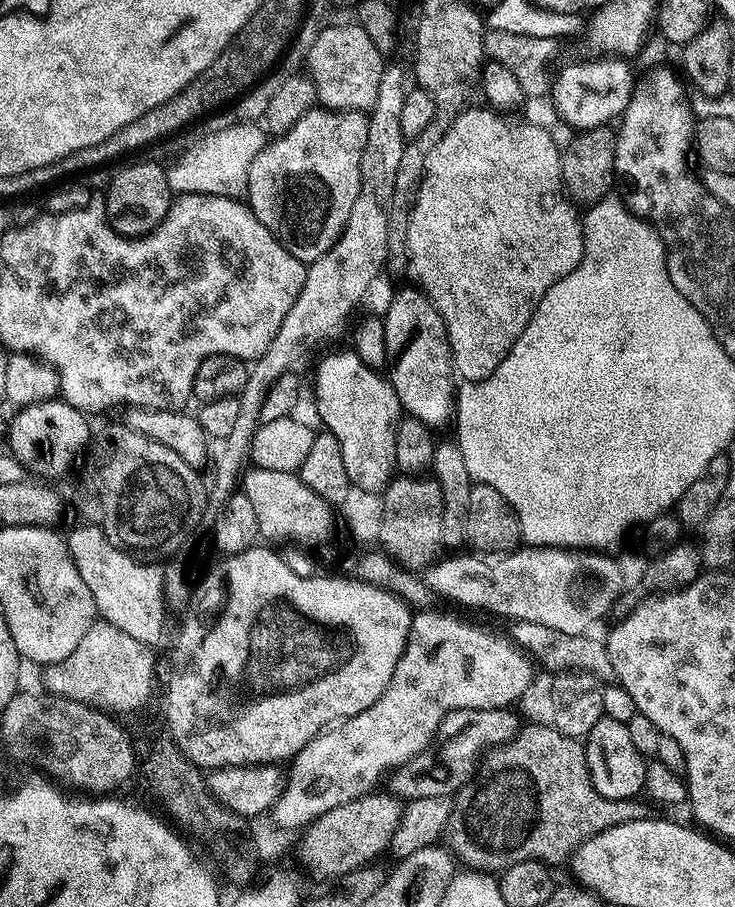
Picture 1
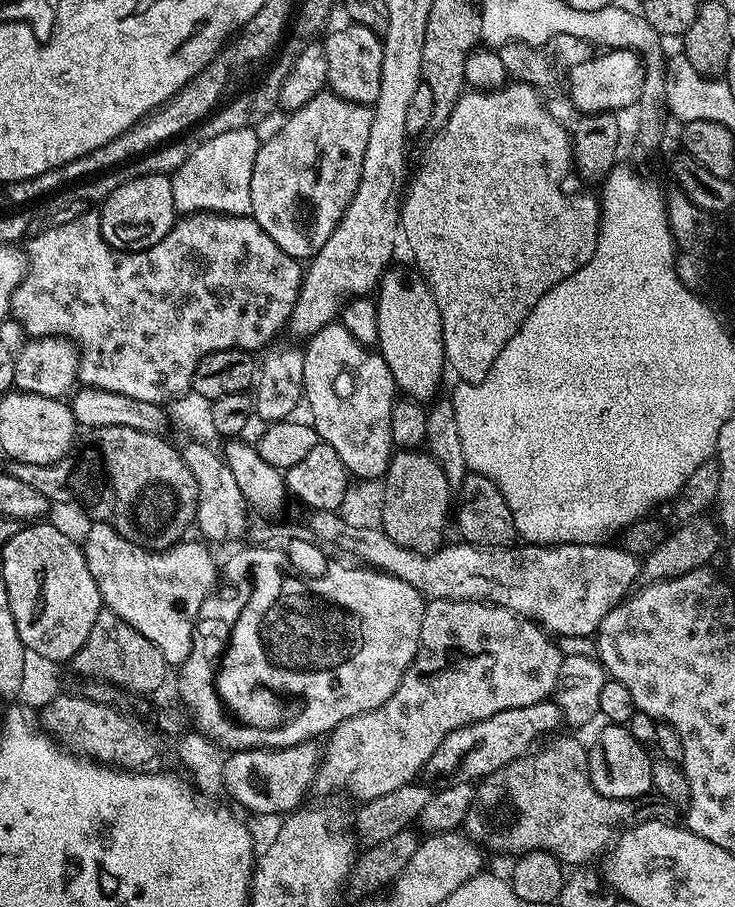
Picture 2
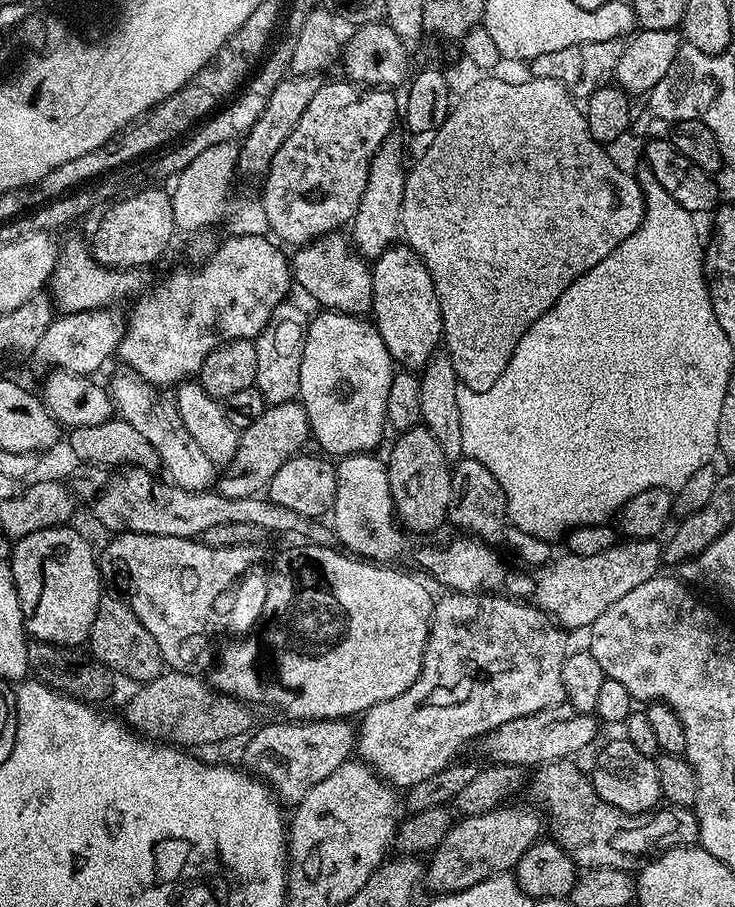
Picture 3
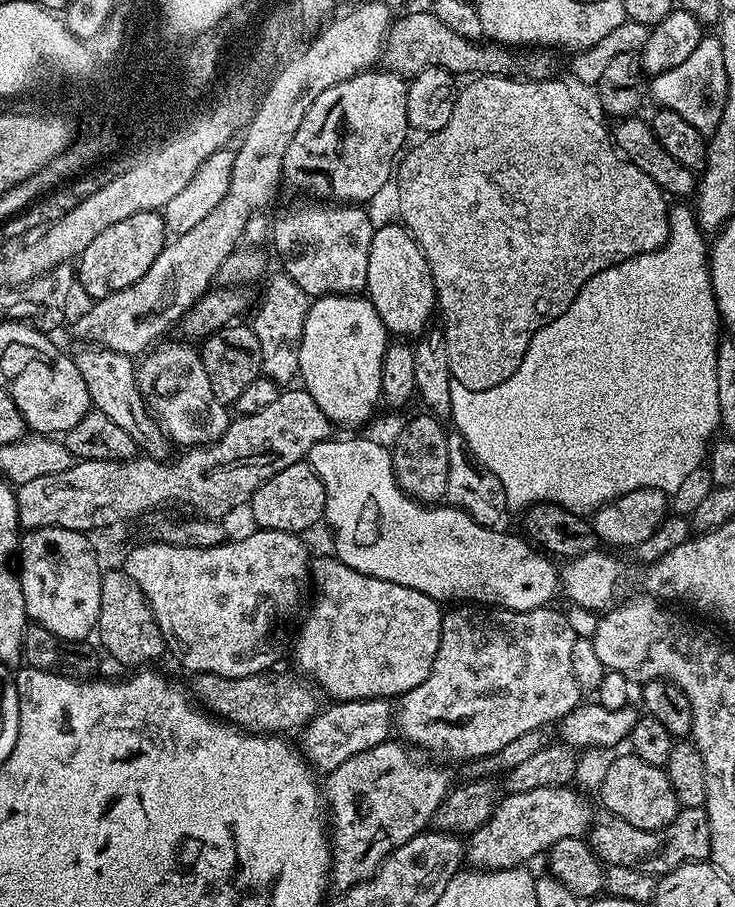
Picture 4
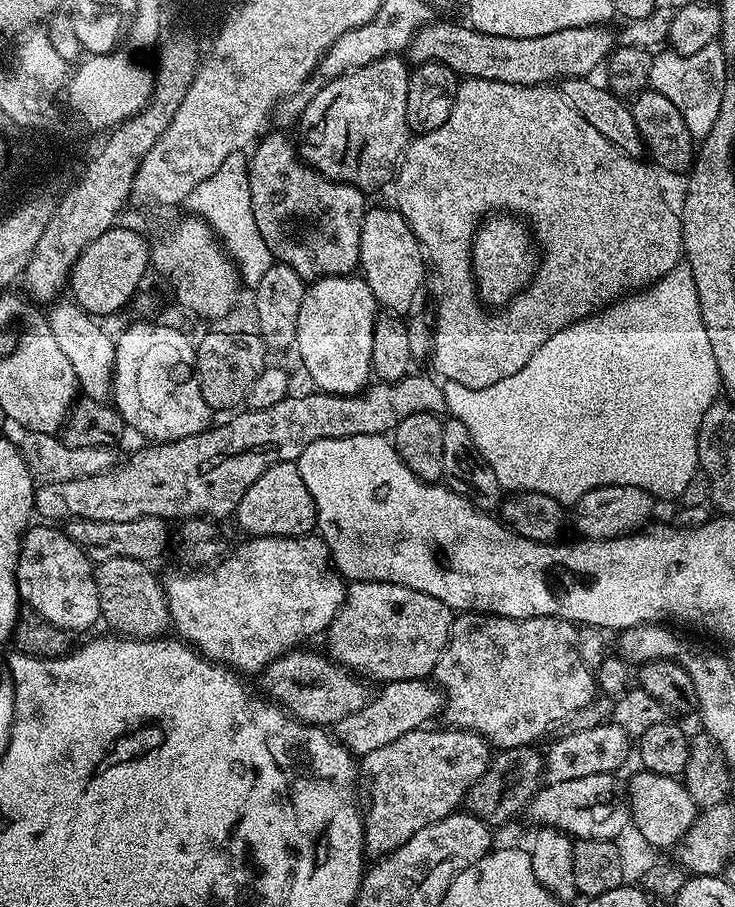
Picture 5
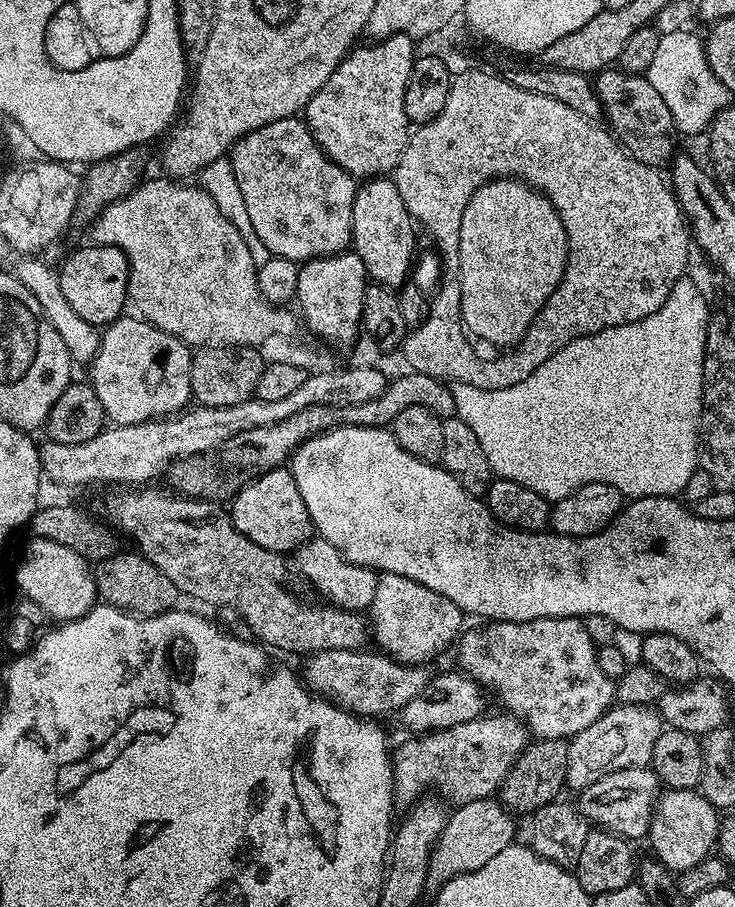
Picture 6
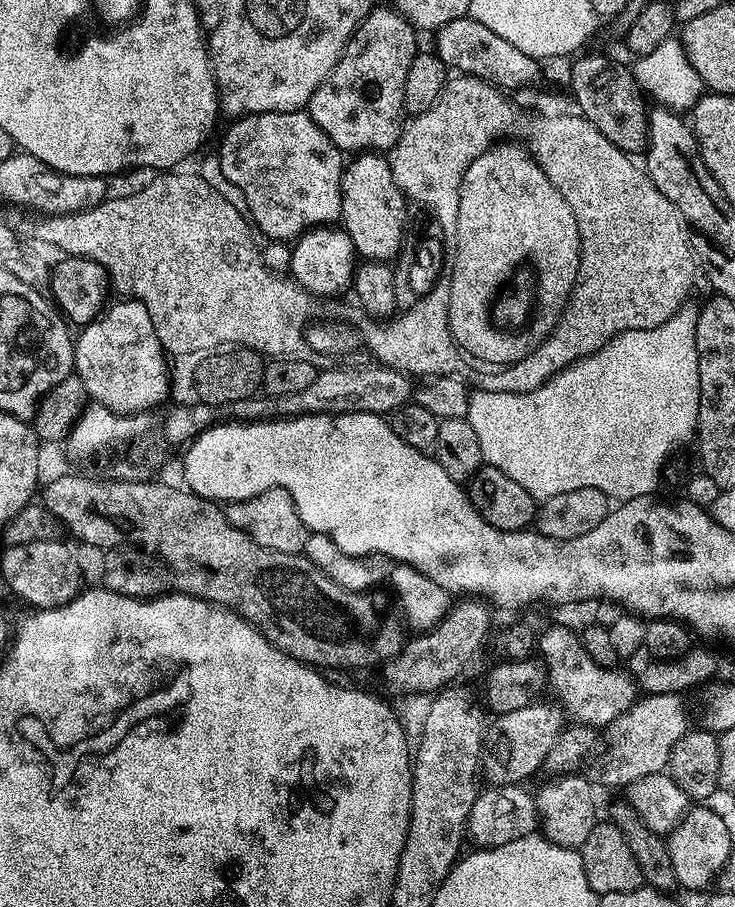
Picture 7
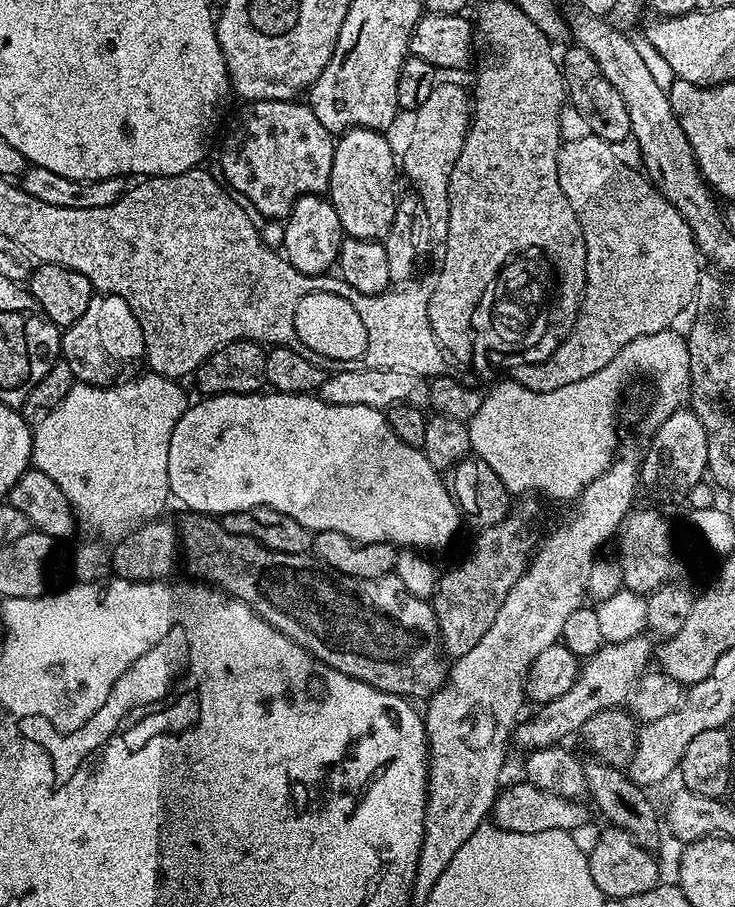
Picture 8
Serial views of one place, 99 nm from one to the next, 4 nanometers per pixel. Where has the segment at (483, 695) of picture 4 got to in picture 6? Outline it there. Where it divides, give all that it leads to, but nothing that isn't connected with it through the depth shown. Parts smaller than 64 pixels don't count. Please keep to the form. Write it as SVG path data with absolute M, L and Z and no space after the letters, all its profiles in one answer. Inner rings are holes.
M563 616L562 618L538 618L530 622L498 620L495 622L484 622L481 625L481 628L470 629L471 627L469 627L459 637L458 643L455 645L454 653L456 652L456 660L460 663L457 664L459 671L467 672L468 677L471 680L476 680L481 688L487 690L493 697L496 695L508 707L505 709L511 715L517 716L536 740L568 740L577 736L582 730L586 730L586 726L594 726L594 722L598 722L598 718L602 718L602 714L613 707L616 698L616 681L606 678L606 674L602 674L602 669L598 667L598 658L596 657L598 645L590 638L590 634L586 634L586 626L583 619L574 616Z

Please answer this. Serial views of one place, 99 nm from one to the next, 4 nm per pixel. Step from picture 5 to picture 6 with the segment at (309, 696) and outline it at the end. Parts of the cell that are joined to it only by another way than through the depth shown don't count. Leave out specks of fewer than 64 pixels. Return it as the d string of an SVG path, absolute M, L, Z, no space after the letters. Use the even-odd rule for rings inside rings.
M327 648L311 653L305 659L308 661L304 664L302 679L317 696L331 700L355 716L381 718L391 712L399 713L410 702L410 698L414 698L428 684L429 669L422 664L403 664L379 650L368 651Z

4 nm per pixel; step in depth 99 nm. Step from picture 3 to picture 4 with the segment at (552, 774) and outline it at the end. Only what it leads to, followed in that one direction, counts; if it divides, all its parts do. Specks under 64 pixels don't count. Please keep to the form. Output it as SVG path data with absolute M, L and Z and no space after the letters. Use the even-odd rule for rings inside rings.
M681 808L674 822L659 832L638 830L630 822L611 814L597 819L590 829L590 843L600 861L608 866L630 866L639 872L650 872L659 878L683 864L699 864L712 855L710 850L710 822L702 808Z

